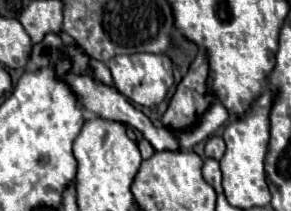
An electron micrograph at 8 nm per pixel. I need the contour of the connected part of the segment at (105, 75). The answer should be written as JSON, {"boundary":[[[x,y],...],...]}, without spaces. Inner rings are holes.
{"boundary":[[[90,58],[90,67],[94,77],[102,81],[103,83],[106,83],[106,85],[115,87],[109,69],[102,62],[95,60],[93,58]]]}

